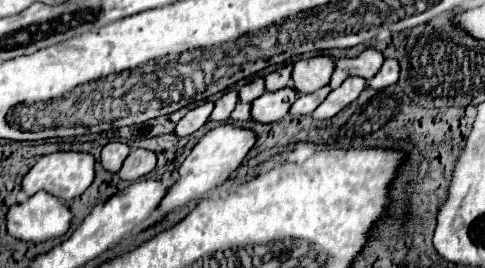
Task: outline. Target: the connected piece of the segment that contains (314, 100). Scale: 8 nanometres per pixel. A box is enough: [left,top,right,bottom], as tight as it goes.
[289,86,331,116]

